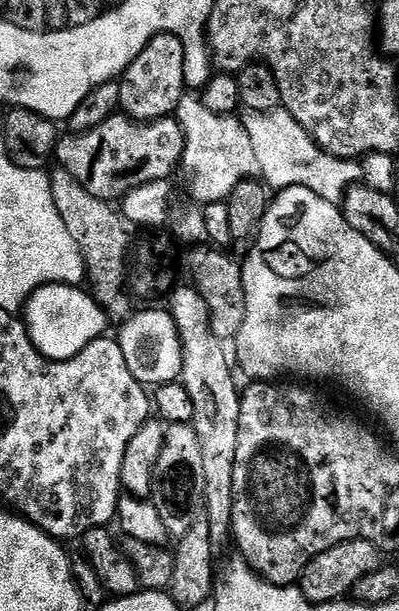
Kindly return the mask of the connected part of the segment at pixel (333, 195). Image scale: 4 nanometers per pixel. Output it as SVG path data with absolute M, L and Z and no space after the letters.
M283 108L266 113L248 113L243 123L257 157L258 173L262 181L274 191L280 192L287 187L305 187L321 199L340 203L345 191L362 179L360 161L331 157L317 146L310 134Z

